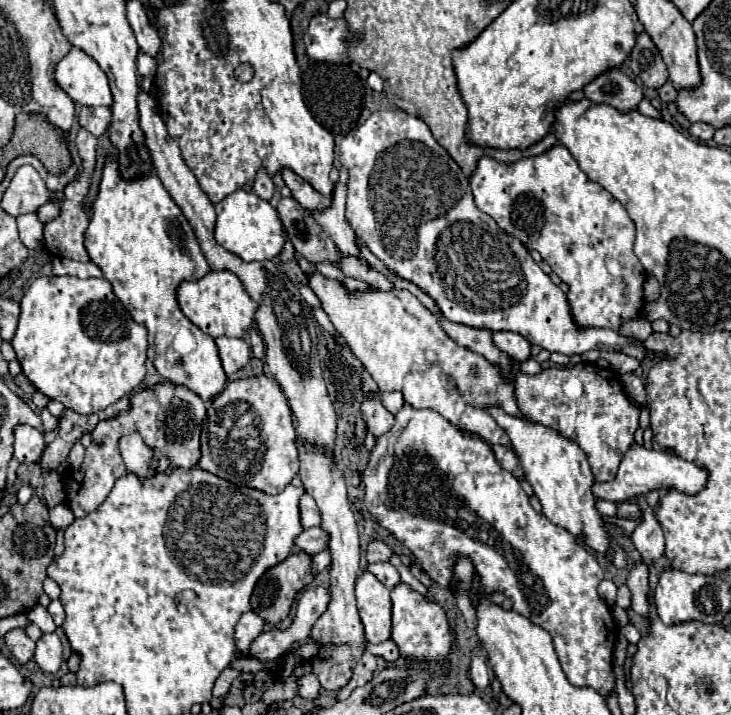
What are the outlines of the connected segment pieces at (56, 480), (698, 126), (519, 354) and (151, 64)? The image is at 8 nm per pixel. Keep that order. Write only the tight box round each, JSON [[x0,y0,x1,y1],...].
[[43,470,65,508],[689,122,715,142],[493,332,531,360],[137,50,157,78]]

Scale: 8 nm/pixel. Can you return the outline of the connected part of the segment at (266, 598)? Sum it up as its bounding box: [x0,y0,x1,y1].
[251,552,315,626]

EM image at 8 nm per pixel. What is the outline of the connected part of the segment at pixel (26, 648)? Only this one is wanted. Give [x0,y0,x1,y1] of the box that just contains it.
[5,628,35,664]

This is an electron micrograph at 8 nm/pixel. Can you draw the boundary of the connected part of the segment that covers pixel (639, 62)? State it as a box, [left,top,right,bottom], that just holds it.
[629,32,667,90]

